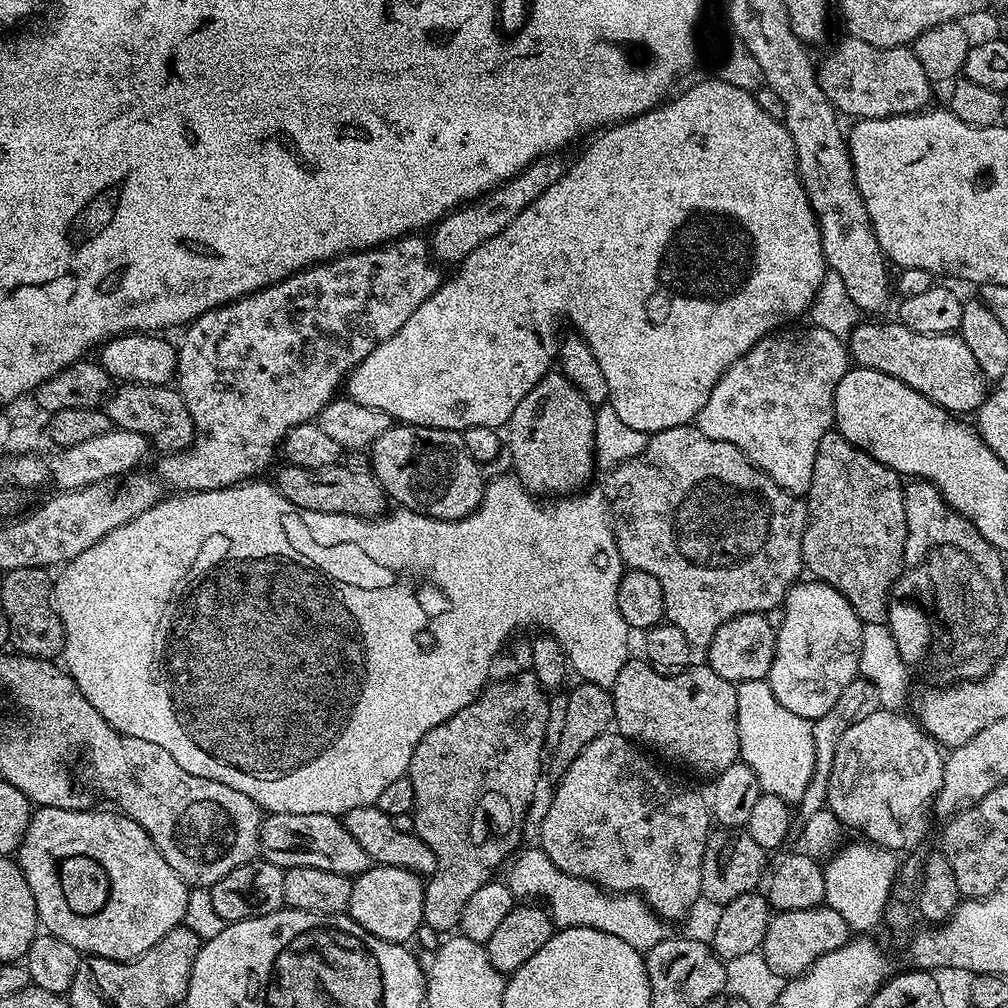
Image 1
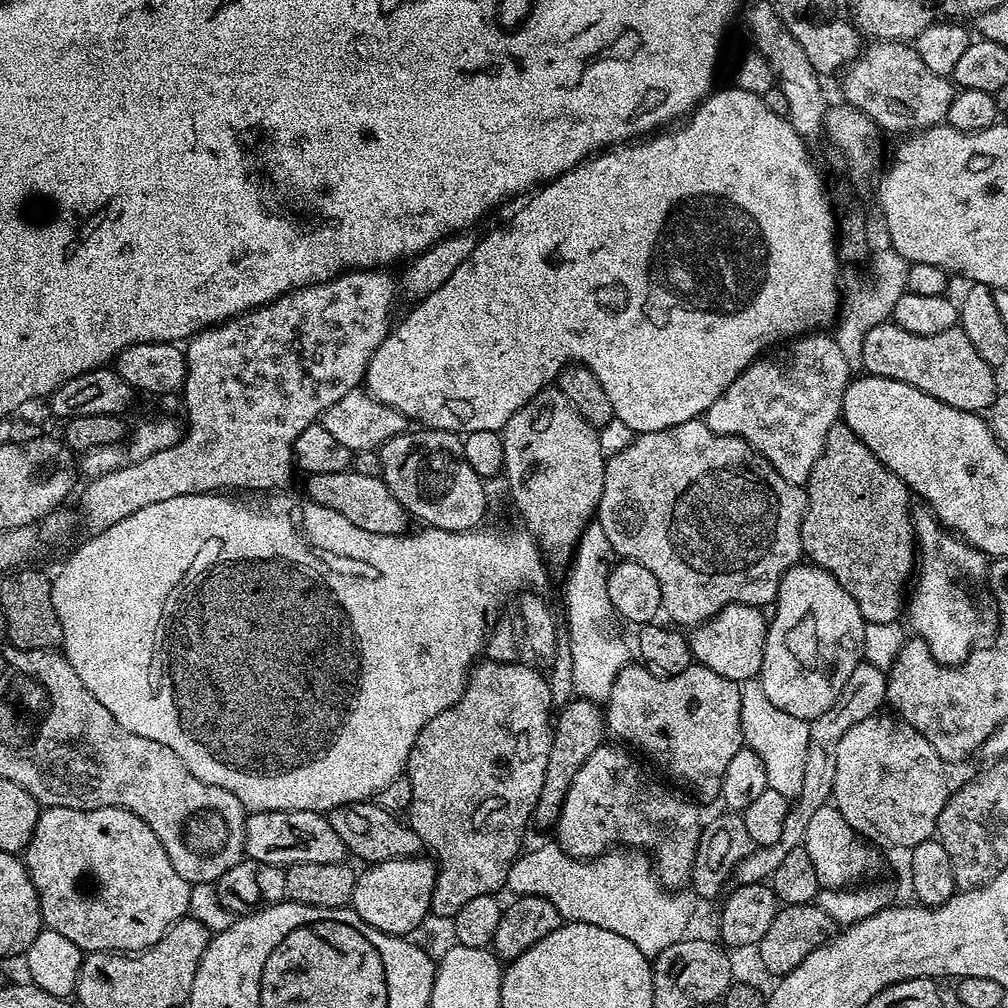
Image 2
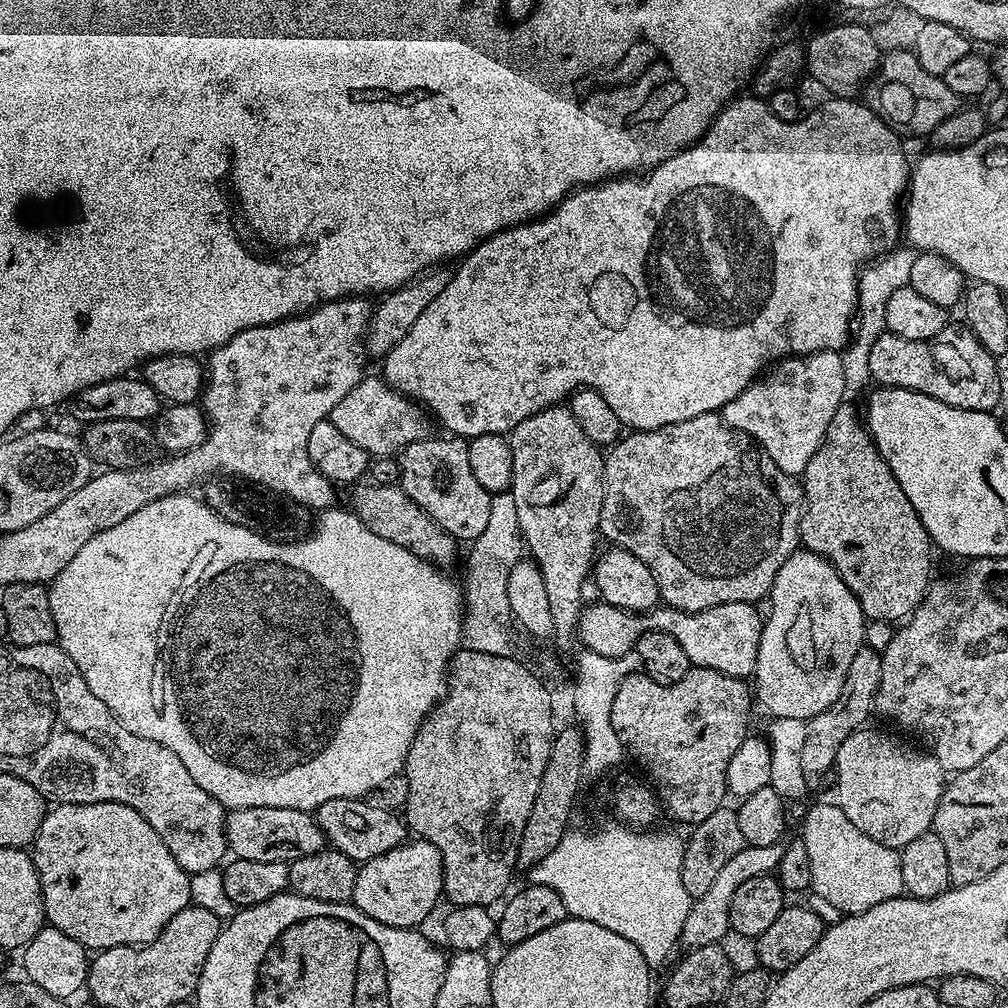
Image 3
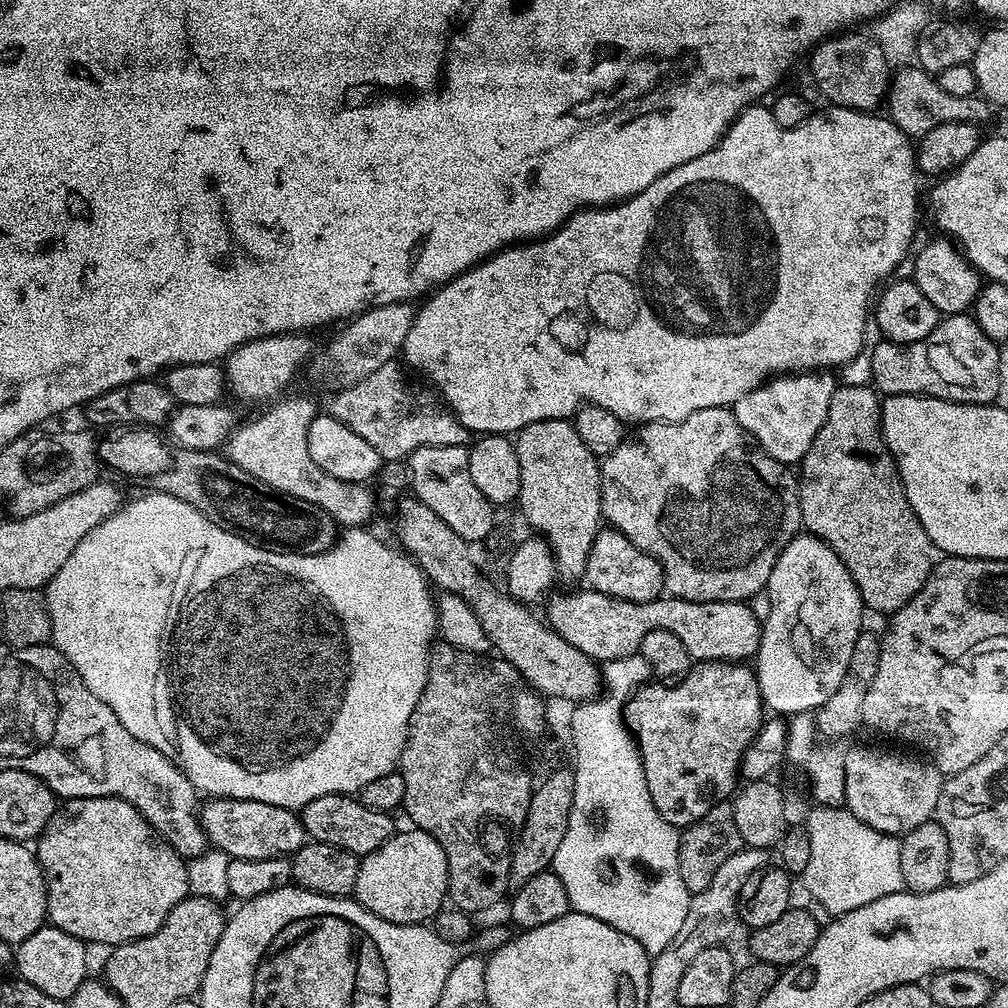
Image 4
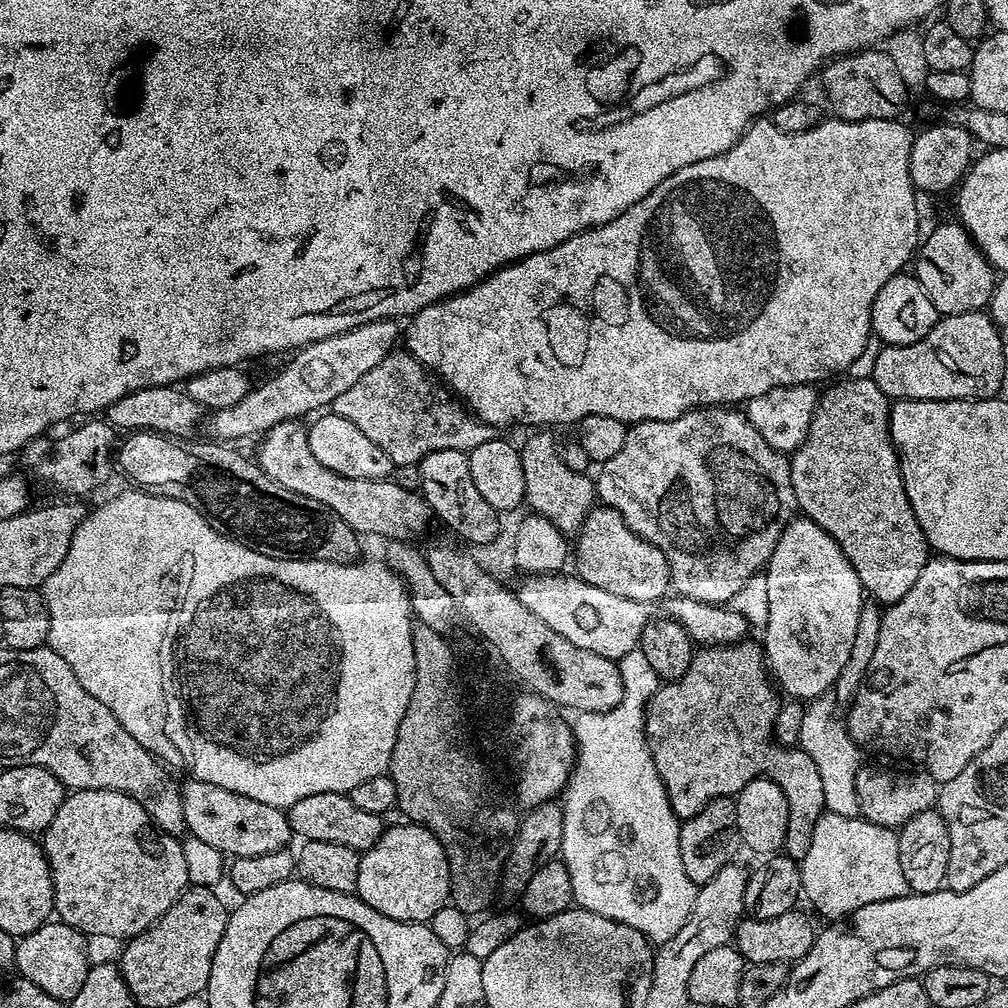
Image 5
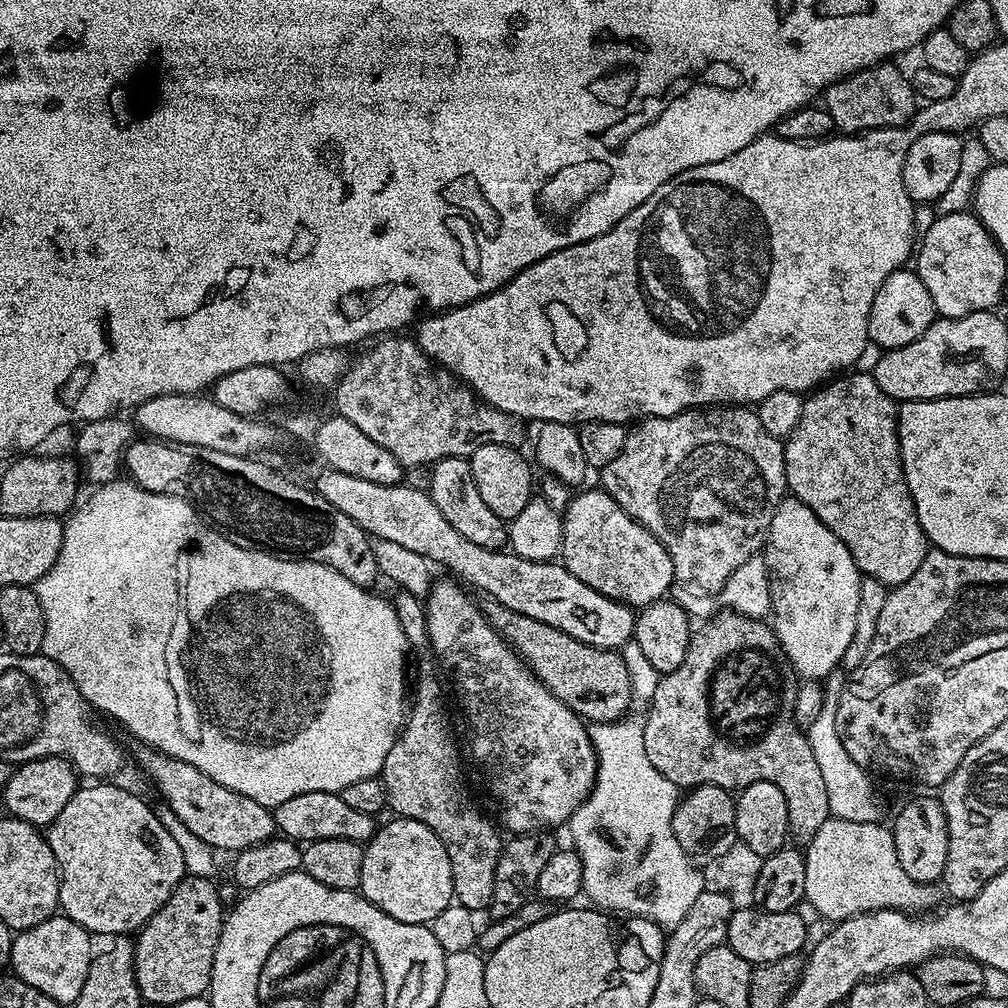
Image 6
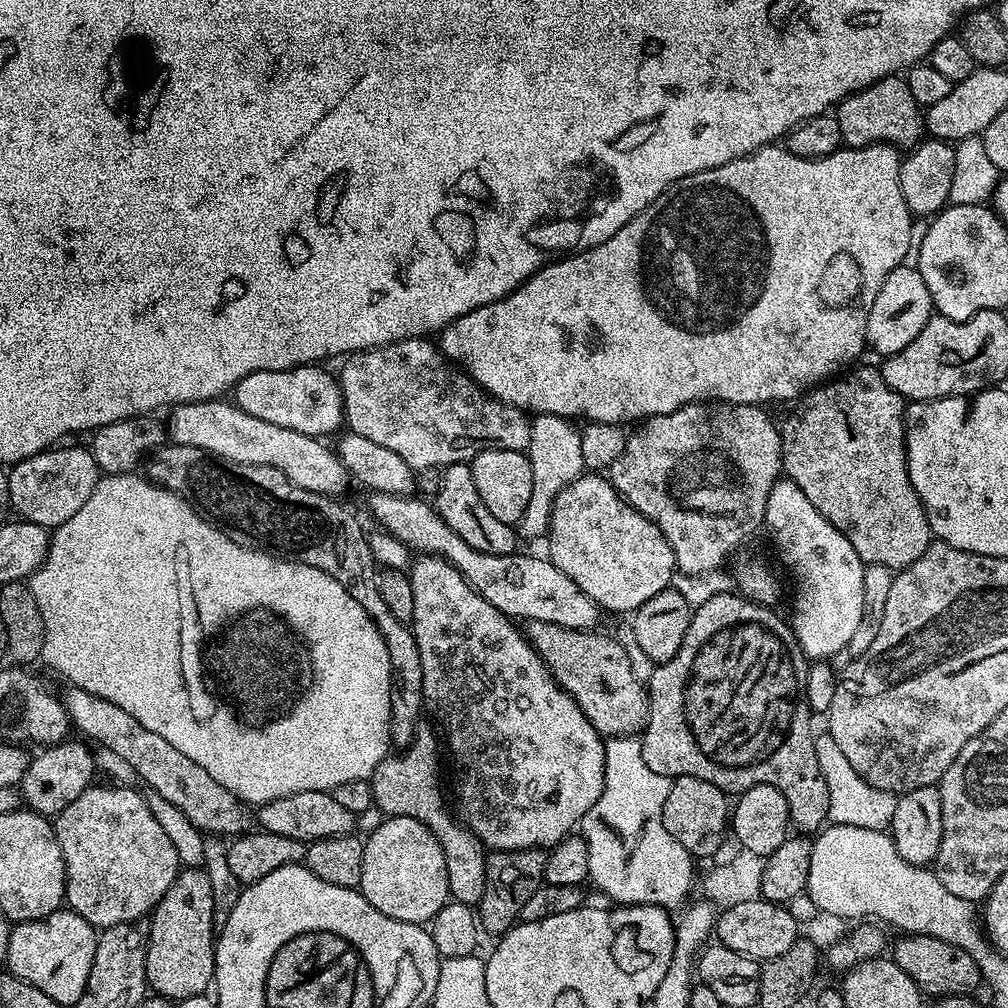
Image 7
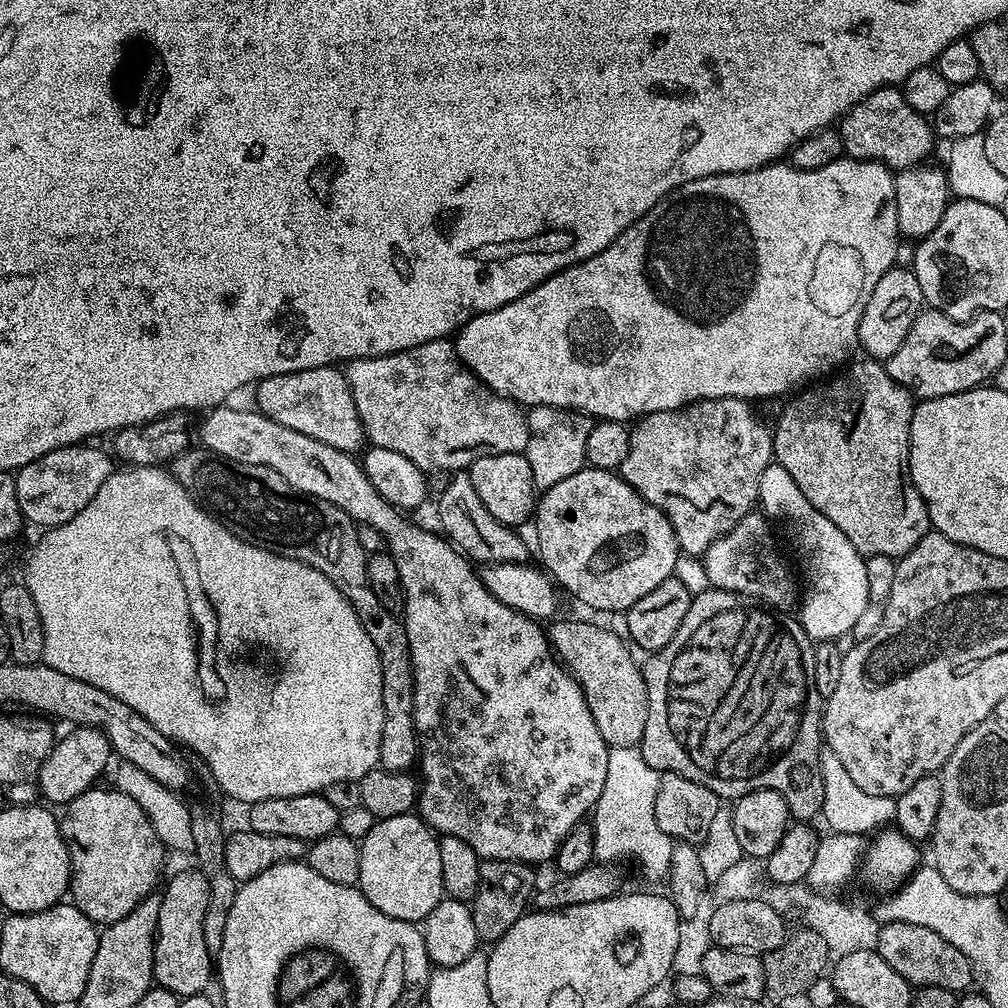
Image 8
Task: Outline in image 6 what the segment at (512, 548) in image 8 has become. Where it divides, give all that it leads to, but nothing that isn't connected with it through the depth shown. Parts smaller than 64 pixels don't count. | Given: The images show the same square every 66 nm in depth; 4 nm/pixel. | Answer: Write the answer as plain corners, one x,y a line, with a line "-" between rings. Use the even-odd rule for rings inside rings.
443,456
431,465
431,470
428,495
432,497
434,506
442,510
446,522
450,522
458,534
470,538
470,542
475,542
477,546
503,549
508,539
505,521
500,520
498,514
486,506
486,502
482,502
482,494
478,494
478,486
474,486
471,463
462,456

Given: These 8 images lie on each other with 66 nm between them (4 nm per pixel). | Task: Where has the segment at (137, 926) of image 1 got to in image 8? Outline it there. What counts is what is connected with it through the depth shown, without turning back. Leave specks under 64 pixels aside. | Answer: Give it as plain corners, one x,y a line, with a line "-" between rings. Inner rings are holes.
93,786
86,789
82,794
78,794
78,798
71,800
63,809
64,816
62,812
59,821
60,833
64,835
64,841
68,847
68,858
72,862
72,879
70,881
71,903
75,904
78,910
82,910
82,914
86,914
86,918
90,918
93,924
97,926
107,926
118,922
122,918
126,918
141,902
157,891
158,885
161,883
160,871
164,868
164,853
166,853
166,847
165,844
159,840
158,834
155,833
154,826
151,825
150,818
143,812
138,802
128,797
126,794
117,791
115,787
100,787
101,786

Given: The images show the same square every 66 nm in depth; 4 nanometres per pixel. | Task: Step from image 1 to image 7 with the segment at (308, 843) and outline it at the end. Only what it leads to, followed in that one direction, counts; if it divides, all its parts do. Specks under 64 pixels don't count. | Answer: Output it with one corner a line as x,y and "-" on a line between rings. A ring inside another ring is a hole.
71,686
62,692
64,709
68,712
71,725
81,732
81,737
89,741
97,740
104,748
109,748
120,760
125,760
156,793
170,804
176,806
189,818
191,823
202,833
210,836
233,837
241,835
246,829
246,812
241,799
236,797
213,777
194,759
189,758
182,750
177,750
166,738
151,733
136,718
126,714
122,706
114,706
114,702
106,702
106,698
98,698
98,694
90,694
90,690
82,690

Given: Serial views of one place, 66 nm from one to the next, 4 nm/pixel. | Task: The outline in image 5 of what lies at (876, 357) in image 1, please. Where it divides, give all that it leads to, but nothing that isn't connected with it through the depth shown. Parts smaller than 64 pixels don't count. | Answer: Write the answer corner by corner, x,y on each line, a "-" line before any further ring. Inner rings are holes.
981,310
979,312
944,316
937,319
935,326
930,330
930,334
926,334
918,342
884,346
878,354
878,358
875,359
871,380
876,383
878,390
882,390
882,394
886,394
889,401
892,402
898,400
990,400
999,397
1000,387
1002,386
1003,350
1006,347
1006,341
1000,336
1003,336
1001,329
997,328
995,322
989,318
987,311

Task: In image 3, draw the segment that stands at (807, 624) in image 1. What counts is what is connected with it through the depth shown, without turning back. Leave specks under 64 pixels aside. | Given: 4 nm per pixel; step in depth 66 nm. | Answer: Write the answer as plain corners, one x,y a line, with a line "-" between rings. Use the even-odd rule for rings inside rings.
797,550
794,554
790,554
790,558
786,558
786,562
782,562
782,570
778,570
778,578
774,578
774,586
770,593
770,601
768,612
766,608
766,619
764,620
764,629
762,630
762,638
758,646
758,662
754,673
754,681
756,680
756,688
754,684
754,696
760,704
769,712
772,718
798,718
805,722
812,717
822,714
822,710
826,710
834,702
834,698
838,698
838,694
842,694
842,682
846,682
846,670
850,670
850,662
854,658
854,654
858,654
858,650
865,647
865,627
866,617
862,606
858,602
858,598
854,598
854,594
846,586
846,582
842,582
842,578
838,574
838,570
834,570
834,566
826,558
822,558
818,554
807,550

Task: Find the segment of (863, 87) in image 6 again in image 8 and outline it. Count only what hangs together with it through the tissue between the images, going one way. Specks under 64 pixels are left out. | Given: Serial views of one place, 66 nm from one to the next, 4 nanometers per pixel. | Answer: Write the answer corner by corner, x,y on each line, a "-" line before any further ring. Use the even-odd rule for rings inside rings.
899,87
874,90
862,102
858,102
847,112
838,124
842,138
844,156
853,160
877,160
879,164
893,170
912,168
929,159
934,141
933,125
926,119
925,113
915,112
906,102

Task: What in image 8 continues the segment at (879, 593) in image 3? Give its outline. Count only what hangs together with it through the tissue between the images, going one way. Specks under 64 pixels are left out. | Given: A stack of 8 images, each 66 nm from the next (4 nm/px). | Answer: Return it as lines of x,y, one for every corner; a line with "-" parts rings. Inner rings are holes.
863,359
857,364
849,363
839,374
815,386
805,387
787,401
789,404
785,406
776,428
774,424
772,455
775,463
784,467
790,478
798,482
798,490
806,494
806,502
810,502
814,510
826,514
826,518
830,518
830,522
834,522
834,526
838,526
838,530
842,530
842,534
854,542
854,550
866,558
899,558
914,550
918,541
930,531
928,503
922,494
918,494
908,473
914,397
902,385
894,382
894,378
890,378
881,361

